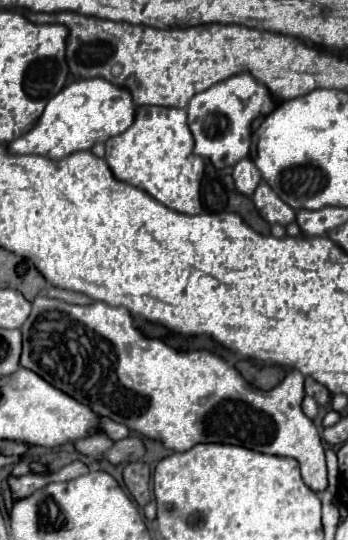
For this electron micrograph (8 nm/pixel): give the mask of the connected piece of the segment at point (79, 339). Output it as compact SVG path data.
M48 296L34 298L32 314L22 326L20 364L42 376L58 390L90 406L96 414L120 422L130 430L140 432L144 438L158 440L172 452L186 452L204 442L244 446L262 454L296 458L300 462L304 482L314 492L322 492L328 484L322 440L314 422L300 408L304 398L304 376L298 370L290 372L272 390L260 390L248 384L224 358L208 350L180 352L160 338L150 340L134 326L132 314L122 306L112 308L104 302L78 306L52 300Z

